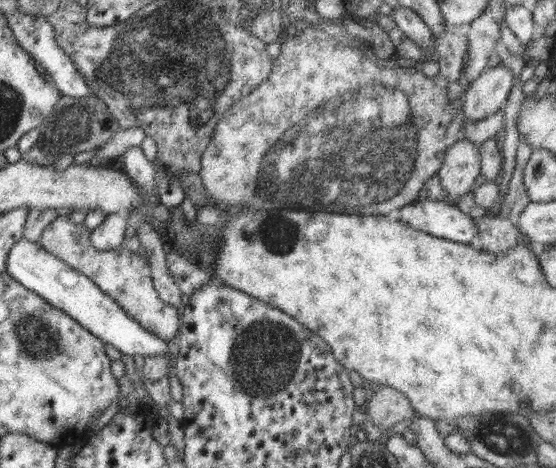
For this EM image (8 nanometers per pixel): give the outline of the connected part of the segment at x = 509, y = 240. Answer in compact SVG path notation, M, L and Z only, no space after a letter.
M487 210L475 226L483 251L493 255L511 251L525 237L511 224L509 218L501 217L501 214L491 214L490 210Z

